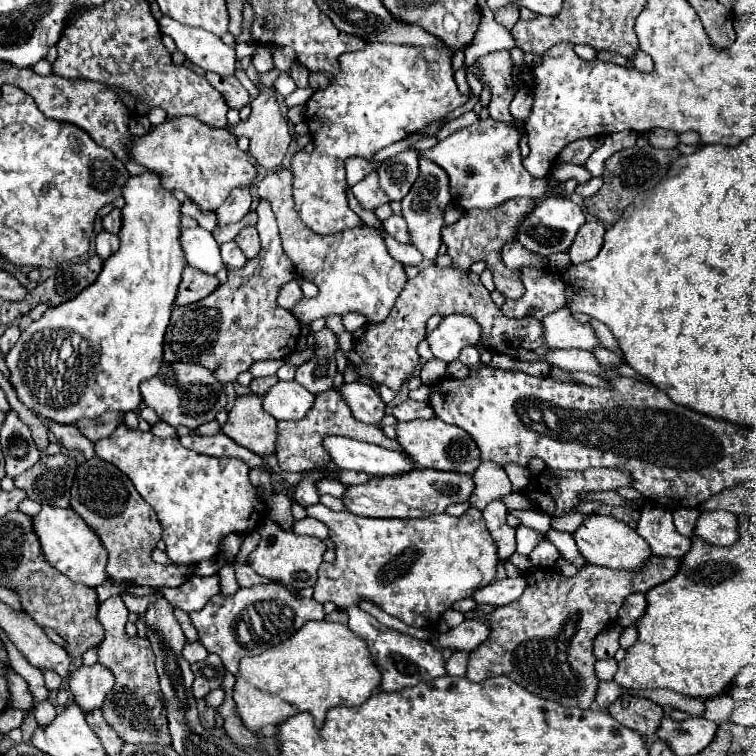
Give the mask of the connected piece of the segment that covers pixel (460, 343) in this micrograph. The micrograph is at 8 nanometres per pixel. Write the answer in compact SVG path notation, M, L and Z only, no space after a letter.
M451 314L441 320L441 324L427 334L429 348L435 358L443 362L457 360L461 348L473 346L481 340L481 326L473 318L463 314Z

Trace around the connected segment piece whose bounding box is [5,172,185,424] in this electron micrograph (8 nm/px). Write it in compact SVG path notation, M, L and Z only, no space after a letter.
M155 172L131 176L123 186L123 198L123 228L119 232L121 248L105 260L97 282L77 298L51 308L41 320L35 320L21 332L19 344L15 344L5 356L11 372L9 382L17 398L41 420L77 424L81 418L99 418L107 410L123 414L133 412L141 404L139 384L155 376L163 362L163 338L173 312L181 272L185 268L179 244L181 202L177 202L169 190L161 188Z

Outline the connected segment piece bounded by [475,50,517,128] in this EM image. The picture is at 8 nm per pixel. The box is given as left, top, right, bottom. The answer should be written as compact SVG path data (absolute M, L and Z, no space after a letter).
M489 52L481 56L477 62L479 74L475 78L483 84L489 86L491 90L491 104L489 104L489 114L491 118L501 122L509 122L516 128L516 123L511 114L509 114L509 102L513 100L517 86L511 80L511 58L509 52Z

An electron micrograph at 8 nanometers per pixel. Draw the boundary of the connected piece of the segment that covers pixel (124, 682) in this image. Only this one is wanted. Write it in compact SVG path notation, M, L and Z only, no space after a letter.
M111 596L99 604L99 622L105 630L105 640L99 644L99 662L115 674L115 688L103 702L105 722L127 742L127 744L171 744L167 730L165 698L161 698L159 676L155 670L155 654L147 638L131 638L125 632L127 608L121 596Z

